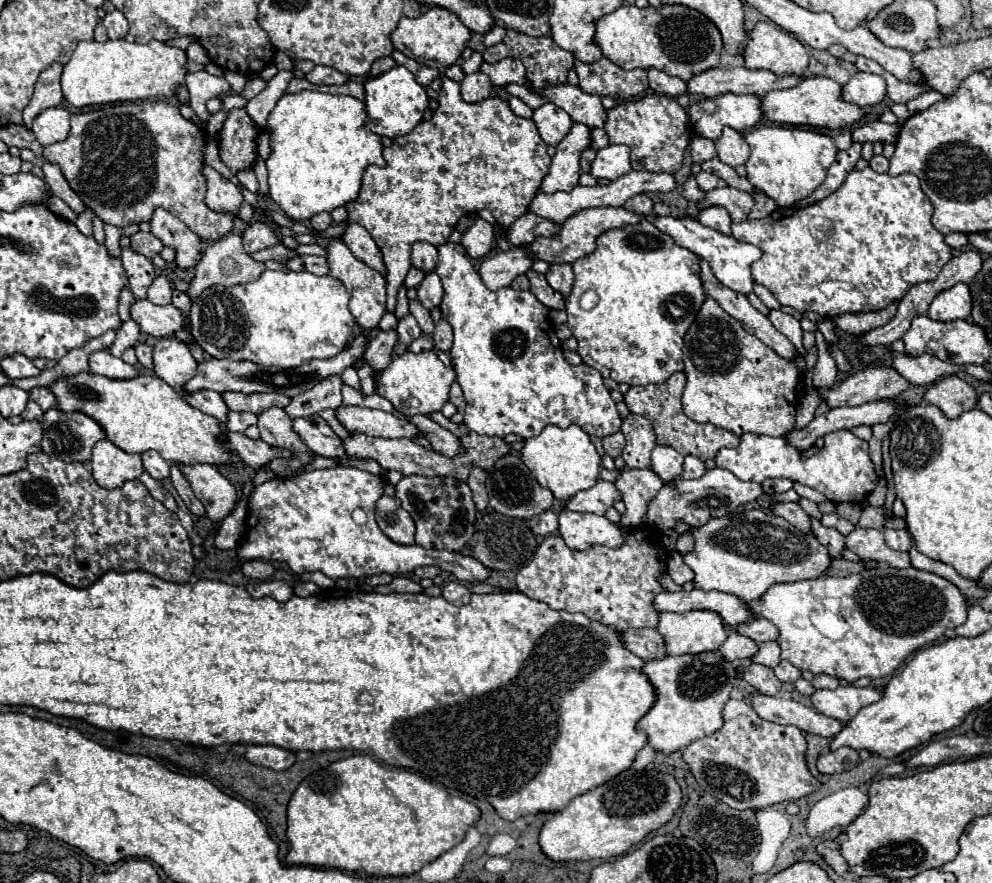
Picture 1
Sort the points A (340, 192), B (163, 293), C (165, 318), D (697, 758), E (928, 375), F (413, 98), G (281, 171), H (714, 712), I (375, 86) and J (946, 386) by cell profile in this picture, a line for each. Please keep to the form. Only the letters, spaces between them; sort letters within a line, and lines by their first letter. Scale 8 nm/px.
A G
B
C
D
E
F I
H
J

